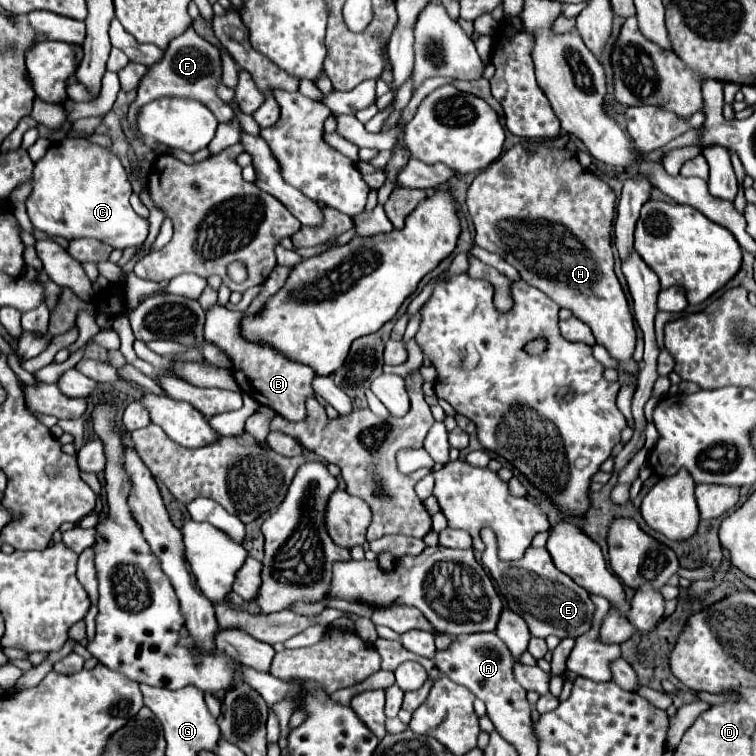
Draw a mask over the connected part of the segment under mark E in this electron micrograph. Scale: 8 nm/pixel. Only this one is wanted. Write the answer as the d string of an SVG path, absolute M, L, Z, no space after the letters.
M485 527L480 534L485 544L484 554L482 554L484 566L490 570L492 578L496 580L508 608L524 618L532 636L578 638L592 628L592 616L596 606L592 604L588 592L554 566L546 548L530 546L522 560L504 562L498 558L497 540L493 531Z

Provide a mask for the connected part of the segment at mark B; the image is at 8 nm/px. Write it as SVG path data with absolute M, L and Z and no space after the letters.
M276 266L274 272L270 274L270 278L260 286L260 294L254 298L254 302L248 306L246 312L230 312L226 308L220 306L220 302L216 302L212 308L206 310L206 328L204 328L204 336L210 344L222 348L230 360L232 360L232 374L236 378L236 382L240 384L240 388L244 392L248 392L252 398L256 398L258 404L276 408L276 412L280 416L284 416L290 422L302 422L306 420L306 396L314 396L312 390L312 380L314 380L314 370L306 364L298 364L286 356L282 356L276 348L272 348L270 344L264 342L248 342L242 336L242 328L240 322L246 316L256 316L258 312L262 312L266 300L270 296L274 296L284 284L286 278L290 276L290 268L286 266Z

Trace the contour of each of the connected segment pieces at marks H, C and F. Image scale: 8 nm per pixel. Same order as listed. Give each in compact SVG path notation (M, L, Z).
M522 142L506 150L474 178L468 190L468 212L474 222L474 242L510 262L520 278L530 286L542 290L560 308L572 310L576 318L586 322L596 338L616 360L622 362L620 370L638 374L638 364L632 360L636 330L628 300L614 274L612 254L612 220L616 208L616 194L594 172L580 166L576 152L564 148L548 148L540 142Z
M64 138L50 146L46 156L34 168L34 192L26 200L28 216L34 228L72 238L96 238L116 250L140 246L148 236L148 222L140 218L128 198L132 186L128 174L110 150L82 138Z
M188 28L182 36L174 38L174 40L168 44L168 48L164 50L162 60L158 60L156 64L148 66L148 72L146 72L146 76L140 80L140 86L138 86L138 98L132 102L132 106L130 106L130 110L128 110L128 122L130 122L132 130L136 132L136 128L134 128L134 114L138 112L138 108L140 108L142 104L148 104L150 100L156 100L156 98L162 98L162 96L194 98L194 100L206 104L206 106L214 112L214 116L218 118L218 122L230 122L232 116L234 116L234 112L232 112L232 108L230 108L226 102L222 102L222 100L218 98L218 94L216 94L218 84L222 84L222 58L220 58L220 50L218 50L216 46L208 44L206 40L198 38L198 34L194 32L194 28Z

